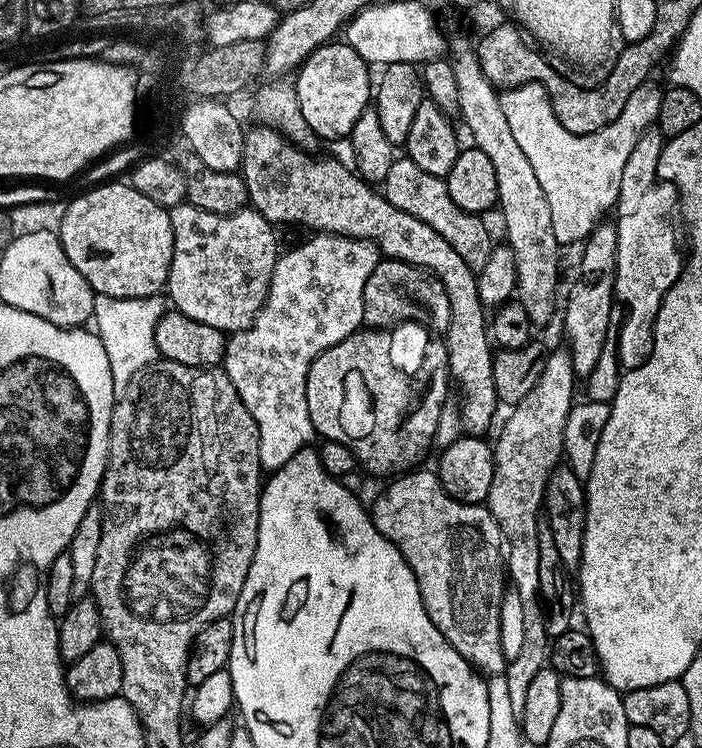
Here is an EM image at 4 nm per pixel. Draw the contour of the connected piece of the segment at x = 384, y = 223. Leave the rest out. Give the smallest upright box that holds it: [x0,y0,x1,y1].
[239,126,498,436]

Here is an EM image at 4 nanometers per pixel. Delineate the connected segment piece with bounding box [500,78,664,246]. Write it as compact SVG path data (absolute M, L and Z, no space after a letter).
M650 78L626 98L626 106L622 106L622 114L618 114L614 122L590 134L570 134L570 130L558 122L545 85L523 84L500 92L502 115L542 185L550 205L550 222L554 222L554 238L558 238L562 246L579 245L587 240L597 224L607 217L604 215L615 209L626 160L634 144L658 118L663 93L664 88Z

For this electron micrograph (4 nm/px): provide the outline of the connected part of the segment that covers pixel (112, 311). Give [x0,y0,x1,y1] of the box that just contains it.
[92,295,166,394]

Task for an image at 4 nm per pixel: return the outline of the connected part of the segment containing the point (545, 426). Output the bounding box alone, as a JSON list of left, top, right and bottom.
[486,346,578,719]

